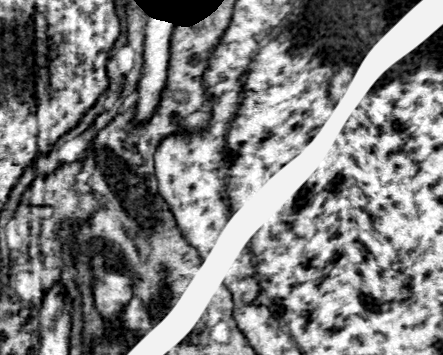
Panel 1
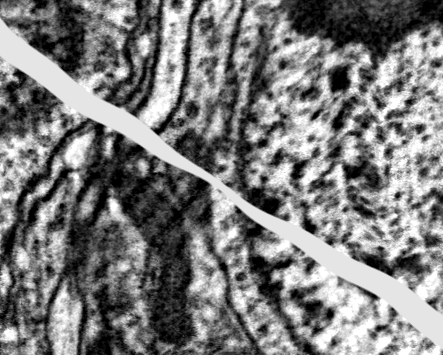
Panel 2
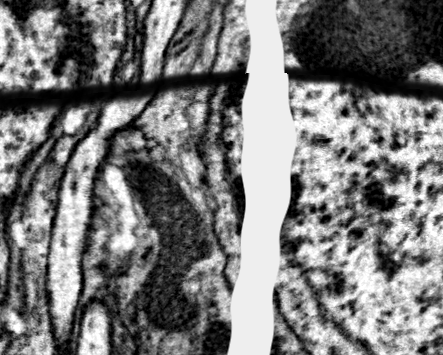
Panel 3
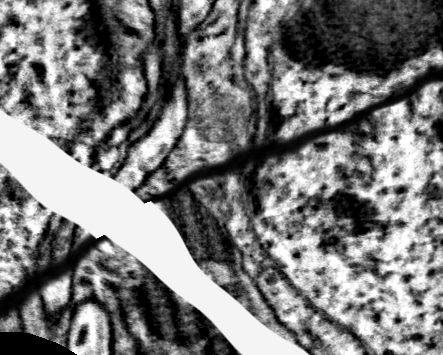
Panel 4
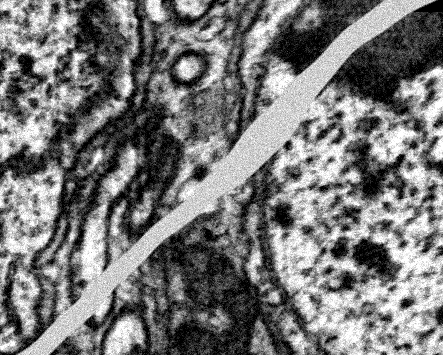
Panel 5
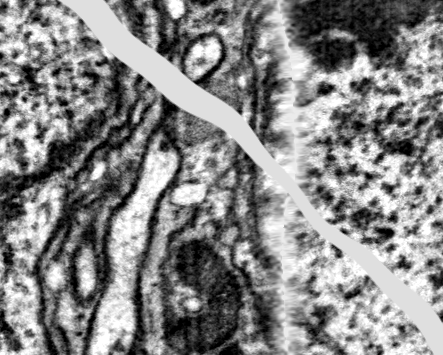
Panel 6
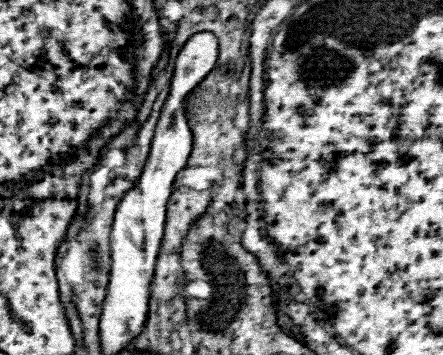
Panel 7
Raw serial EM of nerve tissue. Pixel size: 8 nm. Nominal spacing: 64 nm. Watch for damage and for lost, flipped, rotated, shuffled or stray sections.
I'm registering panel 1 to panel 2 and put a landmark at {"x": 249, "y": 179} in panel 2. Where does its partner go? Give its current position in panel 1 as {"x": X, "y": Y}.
{"x": 235, "y": 189}

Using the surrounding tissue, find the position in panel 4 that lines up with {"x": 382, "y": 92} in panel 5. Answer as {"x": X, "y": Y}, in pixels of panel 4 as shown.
{"x": 384, "y": 70}

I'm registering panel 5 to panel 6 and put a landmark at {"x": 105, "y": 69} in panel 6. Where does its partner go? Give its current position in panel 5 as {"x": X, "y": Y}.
{"x": 109, "y": 60}

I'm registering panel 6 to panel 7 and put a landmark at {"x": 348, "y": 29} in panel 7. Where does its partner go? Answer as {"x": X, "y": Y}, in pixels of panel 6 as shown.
{"x": 356, "y": 14}

